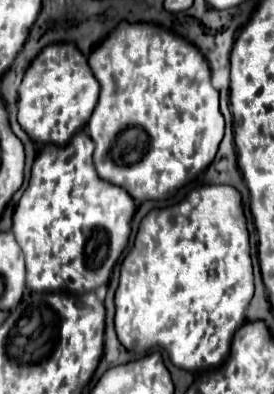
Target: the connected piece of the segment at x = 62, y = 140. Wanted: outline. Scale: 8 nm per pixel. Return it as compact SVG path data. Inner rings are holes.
M49 44L39 52L25 72L19 88L19 124L35 142L67 144L79 132L99 98L99 82L95 80L87 58L75 44Z

